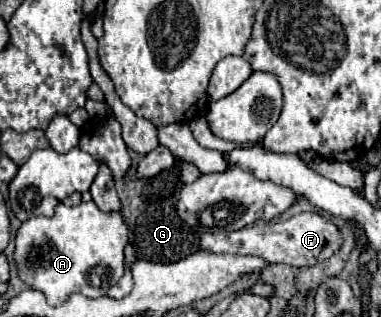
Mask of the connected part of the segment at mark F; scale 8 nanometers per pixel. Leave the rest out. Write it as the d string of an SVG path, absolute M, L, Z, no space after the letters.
M299 213L283 223L251 225L237 231L215 231L203 233L199 249L211 253L231 253L231 255L261 255L267 263L287 263L293 267L311 267L319 261L329 259L343 245L341 229L319 213Z

